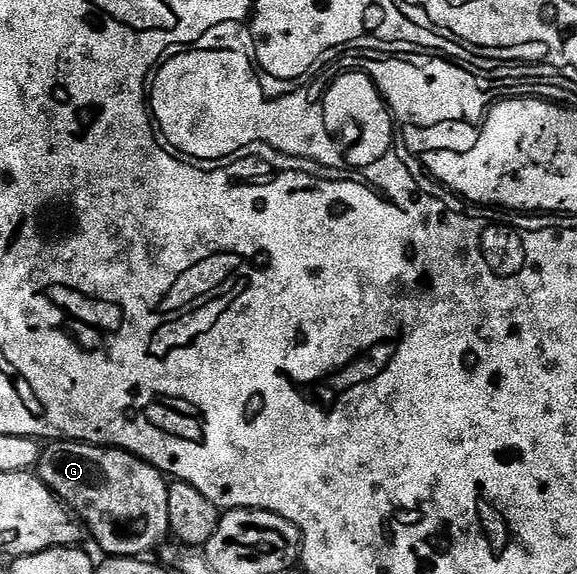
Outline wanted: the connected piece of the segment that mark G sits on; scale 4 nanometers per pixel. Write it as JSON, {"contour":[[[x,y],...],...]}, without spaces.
{"contour":[[[54,441],[45,444],[36,460],[34,472],[52,494],[63,505],[68,506],[78,518],[81,526],[96,540],[98,548],[108,557],[143,558],[153,549],[159,550],[169,540],[170,503],[165,474],[155,469],[149,461],[135,457],[124,449],[113,449],[102,445],[89,445],[83,441]]]}

